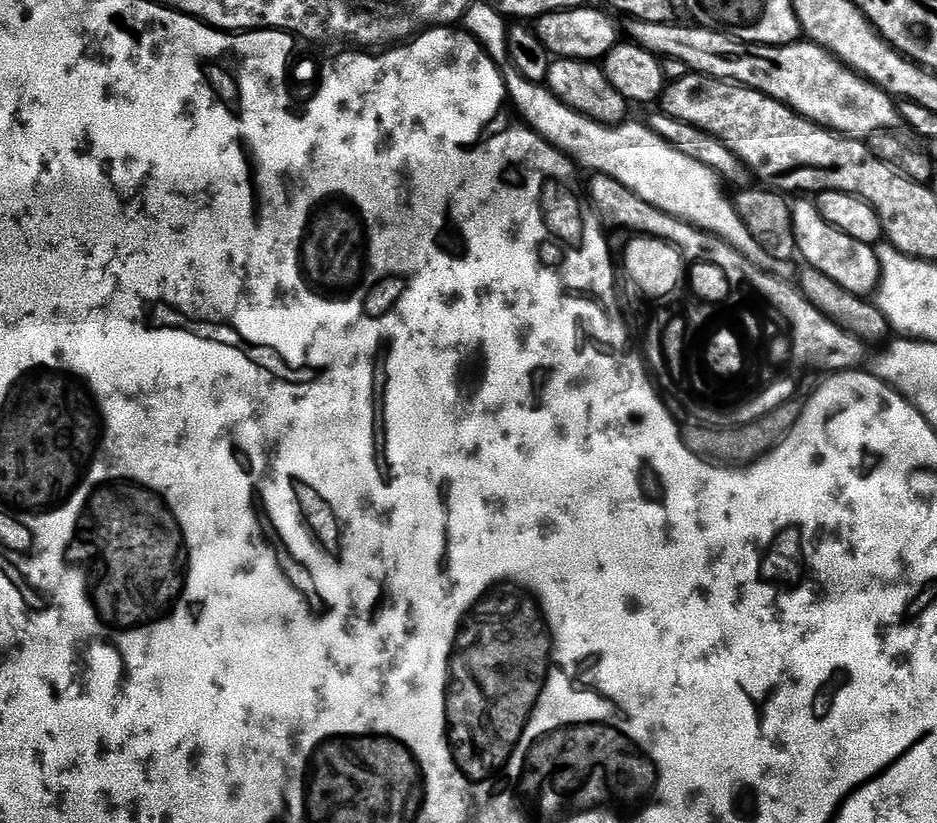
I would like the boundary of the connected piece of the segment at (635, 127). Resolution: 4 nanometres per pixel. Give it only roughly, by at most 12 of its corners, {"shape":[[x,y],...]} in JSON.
{"shape":[[462,24],[500,68],[519,119],[658,210],[757,251],[717,169],[647,123],[563,104],[508,56],[508,24]]}

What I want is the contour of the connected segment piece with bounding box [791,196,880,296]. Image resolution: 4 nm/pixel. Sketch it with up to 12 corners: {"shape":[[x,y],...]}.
{"shape":[[791,205],[797,253],[851,293],[880,280],[875,247]]}

